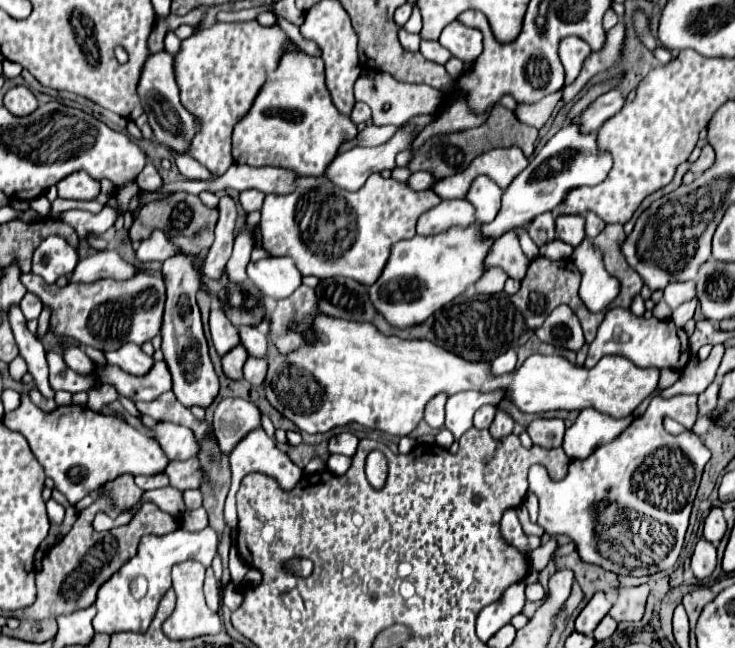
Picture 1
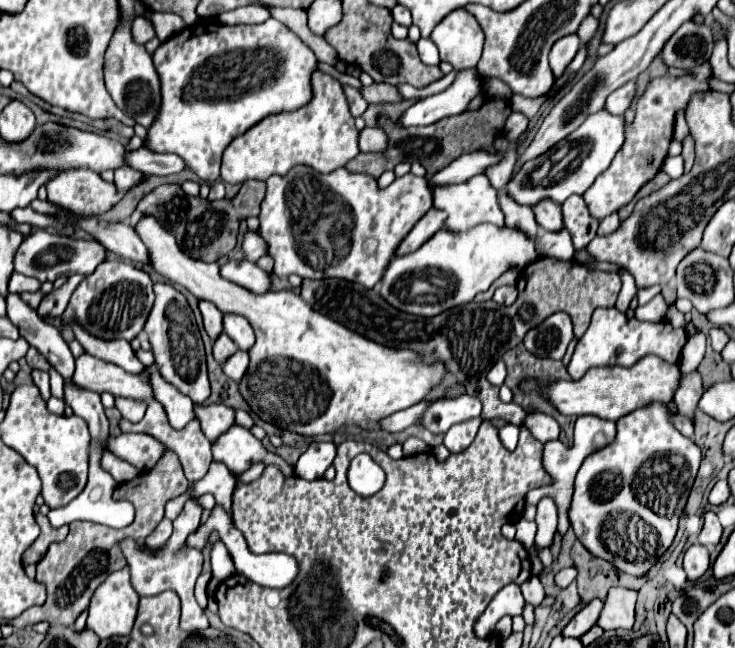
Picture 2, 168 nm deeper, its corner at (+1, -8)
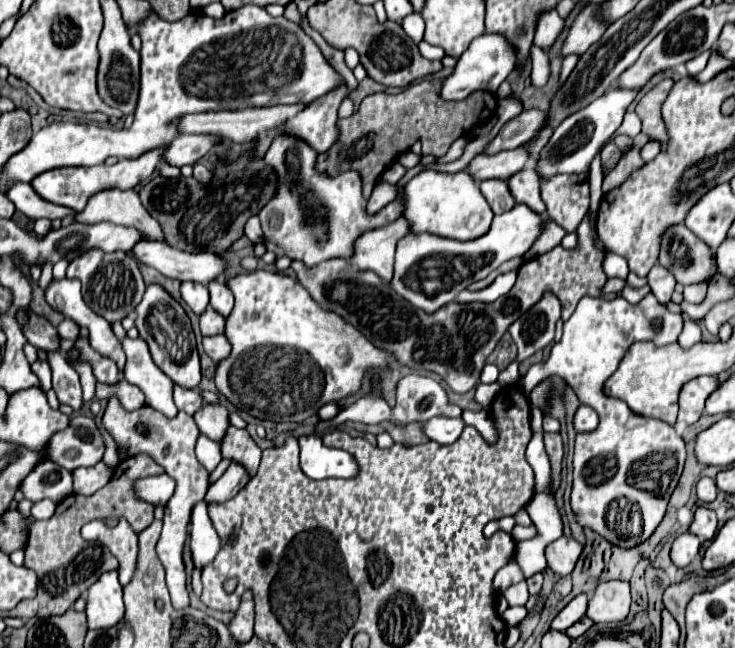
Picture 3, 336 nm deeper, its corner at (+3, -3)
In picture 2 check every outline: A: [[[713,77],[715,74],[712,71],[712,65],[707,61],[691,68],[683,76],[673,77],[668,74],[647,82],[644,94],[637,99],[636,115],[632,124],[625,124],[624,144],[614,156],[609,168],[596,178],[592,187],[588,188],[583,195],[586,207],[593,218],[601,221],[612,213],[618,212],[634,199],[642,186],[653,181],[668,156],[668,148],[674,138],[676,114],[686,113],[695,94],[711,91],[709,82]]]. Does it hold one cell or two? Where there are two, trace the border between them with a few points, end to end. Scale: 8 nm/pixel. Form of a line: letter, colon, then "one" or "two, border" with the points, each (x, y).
A: one

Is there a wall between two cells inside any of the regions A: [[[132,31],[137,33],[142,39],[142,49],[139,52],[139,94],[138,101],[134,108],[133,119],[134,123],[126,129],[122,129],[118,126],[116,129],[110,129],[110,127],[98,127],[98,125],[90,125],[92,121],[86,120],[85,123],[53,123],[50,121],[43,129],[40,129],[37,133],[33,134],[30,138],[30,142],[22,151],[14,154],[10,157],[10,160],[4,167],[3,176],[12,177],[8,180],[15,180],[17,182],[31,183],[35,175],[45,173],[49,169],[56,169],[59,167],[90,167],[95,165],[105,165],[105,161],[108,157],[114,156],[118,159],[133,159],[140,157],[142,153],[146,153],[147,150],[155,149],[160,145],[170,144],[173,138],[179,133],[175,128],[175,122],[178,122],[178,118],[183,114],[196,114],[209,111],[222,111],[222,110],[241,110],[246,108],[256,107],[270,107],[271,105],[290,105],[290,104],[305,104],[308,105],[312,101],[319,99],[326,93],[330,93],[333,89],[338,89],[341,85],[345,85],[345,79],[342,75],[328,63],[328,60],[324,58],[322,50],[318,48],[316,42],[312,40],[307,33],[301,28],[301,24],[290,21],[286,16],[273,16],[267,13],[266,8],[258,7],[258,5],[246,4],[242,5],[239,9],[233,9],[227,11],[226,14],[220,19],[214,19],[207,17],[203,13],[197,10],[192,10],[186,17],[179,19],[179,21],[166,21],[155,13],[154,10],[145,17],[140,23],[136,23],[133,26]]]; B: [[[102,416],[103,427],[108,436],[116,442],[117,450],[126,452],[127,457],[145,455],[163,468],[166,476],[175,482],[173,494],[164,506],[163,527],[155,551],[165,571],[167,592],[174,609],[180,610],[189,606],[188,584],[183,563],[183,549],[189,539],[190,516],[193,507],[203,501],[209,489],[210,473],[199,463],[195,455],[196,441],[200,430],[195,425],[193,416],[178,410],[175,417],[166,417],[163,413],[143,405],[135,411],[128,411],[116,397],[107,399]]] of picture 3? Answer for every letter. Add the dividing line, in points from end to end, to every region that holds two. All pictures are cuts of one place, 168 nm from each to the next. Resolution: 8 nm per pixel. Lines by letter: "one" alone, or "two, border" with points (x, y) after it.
A: one
B: one

